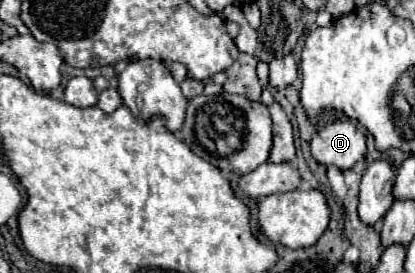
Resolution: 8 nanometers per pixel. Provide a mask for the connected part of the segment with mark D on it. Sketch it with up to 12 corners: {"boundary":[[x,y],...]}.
{"boundary":[[350,120],[326,124],[312,138],[312,158],[338,170],[366,154]]}

